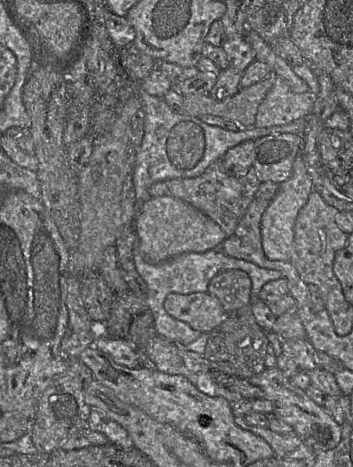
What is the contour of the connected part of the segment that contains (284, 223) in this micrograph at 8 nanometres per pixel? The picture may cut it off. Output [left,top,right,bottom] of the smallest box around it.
[262,152,313,261]

